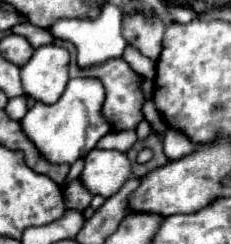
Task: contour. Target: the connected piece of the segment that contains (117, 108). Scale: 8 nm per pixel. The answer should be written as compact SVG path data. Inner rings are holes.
M56 40L54 44L64 46L64 48L70 52L70 78L94 76L94 78L100 78L100 80L102 80L102 84L104 84L104 88L106 88L106 106L102 108L102 114L104 114L104 118L108 120L108 124L110 124L116 132L122 132L122 130L136 130L138 122L144 120L144 116L142 116L144 94L142 94L142 90L140 90L138 74L136 74L122 58L112 58L112 60L108 60L106 64L96 66L96 68L78 68L74 44L70 44L70 42L66 42L66 40Z

